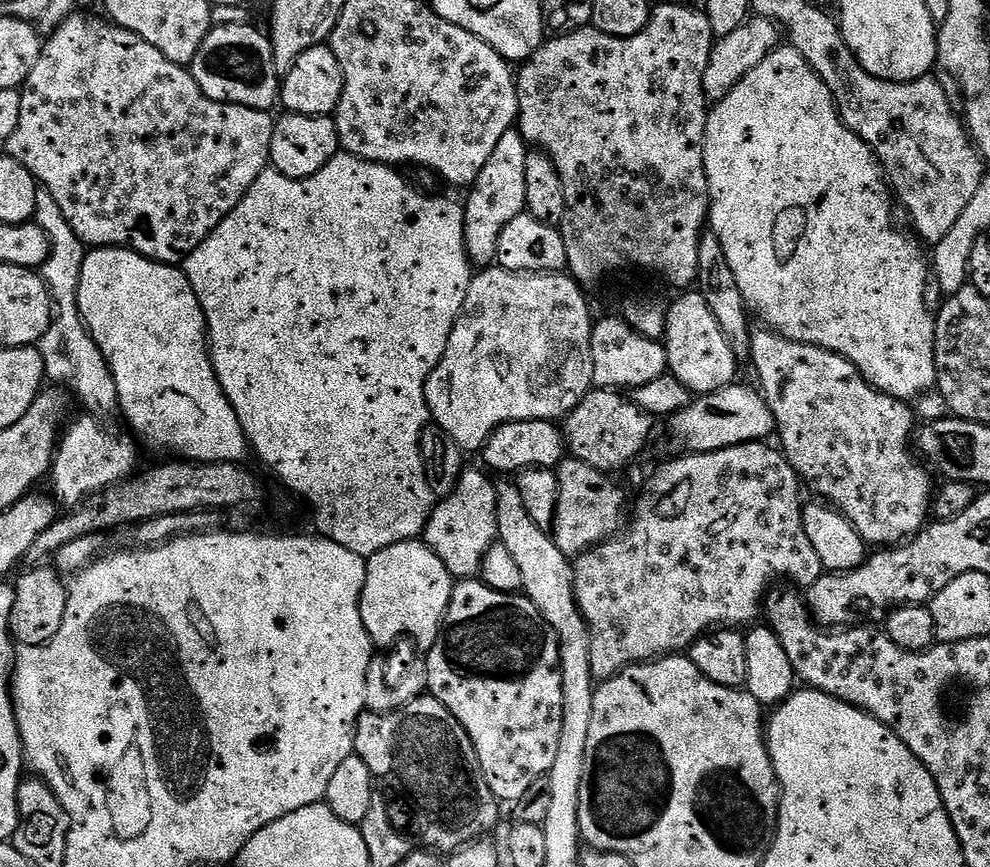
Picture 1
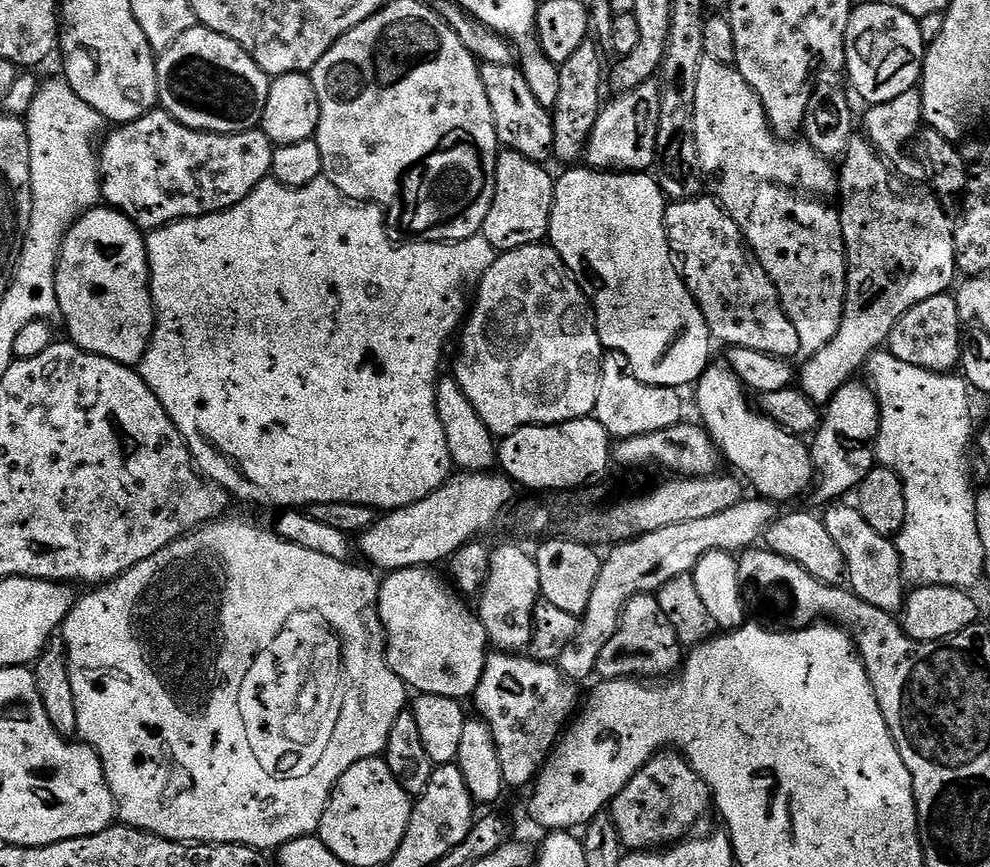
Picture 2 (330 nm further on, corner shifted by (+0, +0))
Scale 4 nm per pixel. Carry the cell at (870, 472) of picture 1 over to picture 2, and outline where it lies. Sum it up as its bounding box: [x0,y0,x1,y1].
[666,195,801,358]

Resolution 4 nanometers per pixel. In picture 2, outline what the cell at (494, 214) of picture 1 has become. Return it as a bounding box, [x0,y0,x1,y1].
[480,64,554,165]

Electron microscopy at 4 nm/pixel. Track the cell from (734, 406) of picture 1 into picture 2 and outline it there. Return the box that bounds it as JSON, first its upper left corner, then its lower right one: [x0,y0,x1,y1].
[798,134,958,406]

